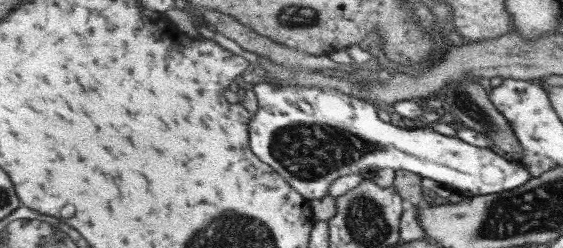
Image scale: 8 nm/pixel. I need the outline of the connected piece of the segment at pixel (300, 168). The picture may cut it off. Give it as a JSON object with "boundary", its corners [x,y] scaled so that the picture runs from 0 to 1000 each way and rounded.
{"boundary":[[[453,327],[449,367],[455,379],[458,407],[456,452],[451,460],[448,496],[444,496],[444,528],[449,528],[449,536],[446,536],[446,560],[449,560],[446,593],[449,593],[449,609],[456,621],[456,633],[464,633],[464,649],[478,657],[485,681],[492,685],[492,698],[497,698],[506,718],[508,734],[513,734],[513,746],[519,746],[531,778],[535,778],[535,786],[538,786],[538,794],[549,798],[551,806],[574,802],[575,794],[581,794],[584,770],[588,770],[591,730],[599,730],[602,714],[609,714],[609,706],[627,706],[627,698],[638,702],[641,690],[648,690],[648,681],[654,681],[657,690],[655,698],[664,698],[673,681],[696,681],[702,694],[705,685],[726,690],[744,714],[769,722],[769,730],[774,730],[776,738],[789,738],[808,770],[817,770],[819,782],[829,782],[831,790],[865,786],[869,778],[886,778],[902,762],[915,762],[915,754],[929,746],[929,738],[945,714],[931,665],[915,649],[904,653],[902,645],[897,645],[897,637],[886,629],[886,617],[879,617],[869,597],[844,593],[815,565],[815,556],[808,548],[789,548],[753,508],[712,516],[707,508],[702,512],[693,496],[677,496],[677,488],[670,480],[670,464],[666,464],[663,423],[648,415],[648,403],[643,403],[641,395],[631,399],[625,383],[609,375],[600,359],[538,351],[517,343],[513,335],[481,343],[481,335]]]}

